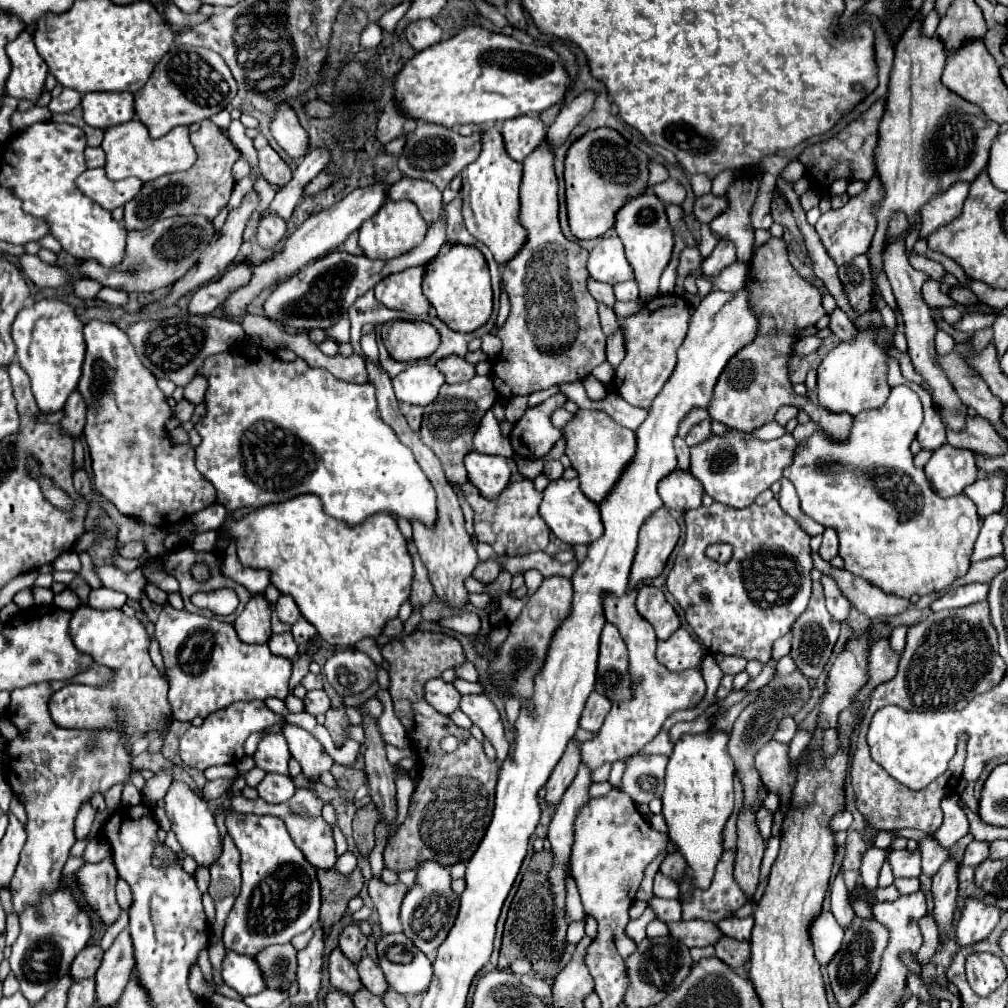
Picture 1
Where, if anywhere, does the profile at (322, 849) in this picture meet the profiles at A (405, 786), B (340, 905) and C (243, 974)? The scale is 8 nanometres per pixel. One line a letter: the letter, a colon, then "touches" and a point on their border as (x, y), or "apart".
A: apart
B: touches (325, 869)
C: apart

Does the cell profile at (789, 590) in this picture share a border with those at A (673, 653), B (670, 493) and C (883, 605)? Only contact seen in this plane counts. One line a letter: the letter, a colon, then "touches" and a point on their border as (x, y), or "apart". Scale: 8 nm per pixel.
A: touches (701, 644)
B: touches (693, 508)
C: touches (812, 561)

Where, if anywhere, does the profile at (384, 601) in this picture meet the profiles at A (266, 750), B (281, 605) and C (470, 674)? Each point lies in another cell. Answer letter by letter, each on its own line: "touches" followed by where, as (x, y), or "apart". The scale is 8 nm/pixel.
A: apart
B: touches (294, 601)
C: apart

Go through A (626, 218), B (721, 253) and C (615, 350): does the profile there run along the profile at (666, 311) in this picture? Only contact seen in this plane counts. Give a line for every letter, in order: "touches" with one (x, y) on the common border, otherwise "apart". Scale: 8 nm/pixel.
A: touches (650, 300)
B: apart
C: touches (624, 347)

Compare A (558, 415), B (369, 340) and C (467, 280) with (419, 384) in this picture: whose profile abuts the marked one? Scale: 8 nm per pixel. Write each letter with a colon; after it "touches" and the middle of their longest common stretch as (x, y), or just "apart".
A: apart
B: apart
C: apart

